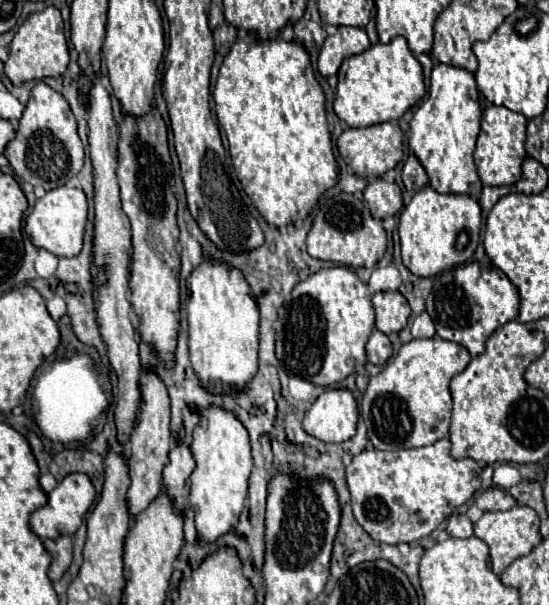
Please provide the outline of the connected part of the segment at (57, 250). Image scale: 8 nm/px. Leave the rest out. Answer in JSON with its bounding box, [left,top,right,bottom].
[26,187,86,257]

